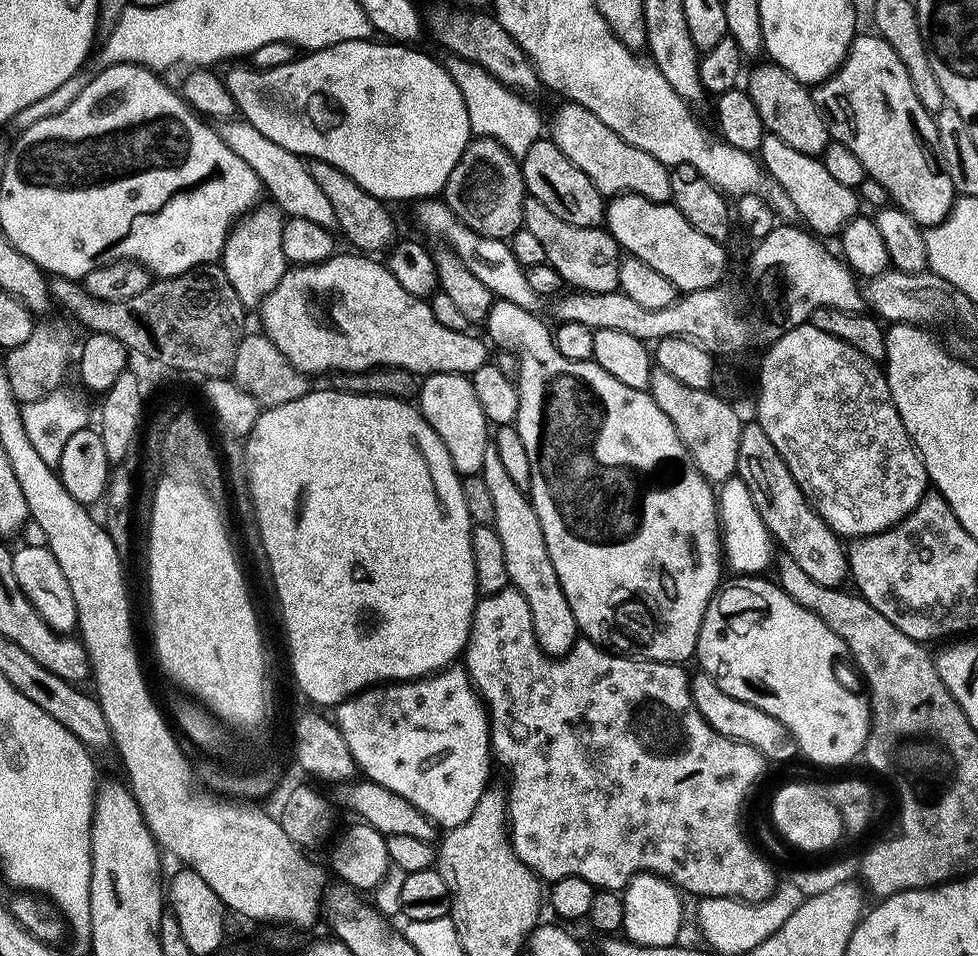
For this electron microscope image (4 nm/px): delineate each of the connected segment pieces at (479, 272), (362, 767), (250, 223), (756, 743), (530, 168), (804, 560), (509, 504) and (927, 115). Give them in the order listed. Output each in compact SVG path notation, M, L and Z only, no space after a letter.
M421 199L414 214L420 227L430 236L440 236L449 244L449 249L455 253L463 265L470 270L474 278L485 283L493 297L506 301L508 304L521 306L527 312L536 312L542 297L530 290L530 282L526 281L525 267L517 260L511 245L504 240L484 237L465 226L445 204L443 199Z
M449 666L431 676L422 676L419 680L385 682L379 686L365 688L364 691L357 692L355 696L335 705L334 712L336 712L334 723L339 728L343 738L345 738L346 746L350 748L350 754L354 758L357 769L367 779L386 786L386 790L394 790L394 794L406 798L406 802L410 802L410 806L414 806L422 814L426 814L426 818L430 818L433 824L444 830L462 826L462 822L466 822L466 818L470 818L470 814L474 814L474 806L478 806L482 794L489 787L488 775L491 774L492 768L494 769L494 757L492 755L487 707L484 701L481 700L479 692L472 687L472 682L468 679L467 671L463 667Z
M263 204L241 216L232 225L222 253L222 267L226 270L226 278L230 278L230 286L234 286L238 298L248 310L259 309L261 302L270 294L270 290L274 290L274 286L278 286L290 267L282 254L282 230L286 216L276 204Z
M703 670L697 671L697 676L691 677L690 687L700 717L718 734L746 746L754 746L754 750L761 752L768 762L797 759L798 749L794 734L790 734L790 730L786 730L786 726L782 726L778 718L766 714L766 710L758 710L758 706L750 702L738 702L738 698L730 698L730 694L723 692Z
M541 138L521 157L525 191L558 218L578 227L599 227L606 218L606 200L586 176L550 138Z
M758 423L744 424L738 442L736 475L746 482L746 490L750 490L750 498L754 498L754 506L758 506L758 514L762 514L768 533L779 547L780 544L784 547L781 548L783 555L794 558L794 562L814 578L814 582L827 588L840 588L843 580L847 581L850 576L845 545L809 504L798 482L794 482L786 462L778 450L774 450L774 442L770 442L766 430L762 430Z
M489 446L486 450L482 475L494 501L496 515L494 527L498 538L502 538L511 587L520 591L522 598L526 598L526 606L530 606L532 629L544 655L553 658L564 656L577 642L578 625L574 618L574 610L570 610L570 602L566 602L566 594L562 594L562 586L558 582L554 562L550 562L550 554L546 550L546 538L538 522L538 514L531 499L525 492L518 490L518 486L514 486L514 482L506 475L495 446Z
M875 34L857 35L840 69L811 89L828 123L829 137L862 162L871 179L886 186L889 201L921 229L942 224L958 199L946 170L933 113L918 102L914 82L894 54L894 46Z

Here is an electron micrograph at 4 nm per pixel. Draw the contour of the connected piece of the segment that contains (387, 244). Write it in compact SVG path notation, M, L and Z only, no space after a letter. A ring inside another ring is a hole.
M312 160L307 165L308 172L313 176L322 193L330 198L330 203L338 224L338 230L343 233L346 239L353 244L353 249L364 254L380 254L391 249L397 239L396 224L392 221L392 216L388 213L389 205L385 201L372 197L358 186L357 182L351 180L342 170L330 166L330 162ZM384 248L384 249L383 249Z

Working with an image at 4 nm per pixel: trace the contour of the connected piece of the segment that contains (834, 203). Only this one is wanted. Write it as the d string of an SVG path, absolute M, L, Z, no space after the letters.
M765 135L758 159L765 172L778 182L778 186L782 186L782 190L786 190L790 202L794 202L796 216L804 219L803 223L817 237L835 237L861 211L862 204L857 193L835 180L826 170L823 159L798 154L798 150L794 150L794 146L786 146L782 138Z

